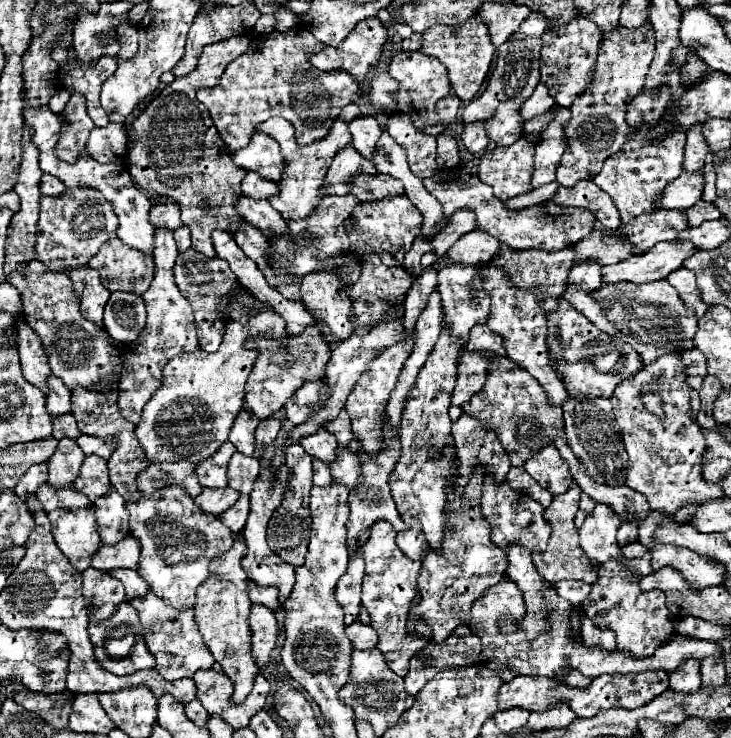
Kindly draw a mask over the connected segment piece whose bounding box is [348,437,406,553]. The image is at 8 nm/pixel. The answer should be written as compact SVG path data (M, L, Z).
M394 437L392 441L384 441L382 439L382 449L378 451L378 455L370 457L364 449L364 445L358 441L358 439L352 439L348 449L352 453L358 453L360 455L360 463L362 463L362 477L364 477L364 483L362 487L358 487L356 491L350 493L350 519L348 519L348 549L350 553L354 553L356 549L356 537L360 531L364 531L366 527L370 527L372 523L376 523L378 519L384 519L388 521L396 531L404 531L406 529L406 523L400 519L396 507L394 507L394 501L392 501L392 495L390 495L390 485L388 485L388 477L390 477L390 471L394 469L394 463L398 461L398 451L400 451L400 443L398 443L398 437Z

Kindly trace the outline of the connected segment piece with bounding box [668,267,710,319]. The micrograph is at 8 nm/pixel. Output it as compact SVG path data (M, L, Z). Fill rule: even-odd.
M680 267L678 271L674 271L674 275L668 275L668 281L672 287L678 289L678 293L682 295L682 301L686 303L686 307L694 307L698 319L700 315L706 315L706 311L710 309L710 305L706 305L700 297L698 285L696 285L696 277L690 269Z

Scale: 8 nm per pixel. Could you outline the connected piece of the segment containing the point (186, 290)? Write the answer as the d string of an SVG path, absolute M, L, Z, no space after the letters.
M186 249L178 255L174 265L174 281L180 289L180 293L190 301L194 309L194 323L196 323L197 337L201 349L213 350L214 343L222 341L220 329L224 329L224 315L220 311L220 303L226 299L226 295L234 295L236 291L242 291L242 285L238 277L230 271L228 263L224 259L210 259L194 249Z

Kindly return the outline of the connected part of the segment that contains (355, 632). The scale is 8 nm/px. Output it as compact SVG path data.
M360 621L348 625L348 627L346 627L346 635L348 635L348 639L352 641L352 645L354 645L356 649L372 649L372 647L376 647L376 643L378 643L376 631L374 631L370 625L364 625L364 623L360 623Z

